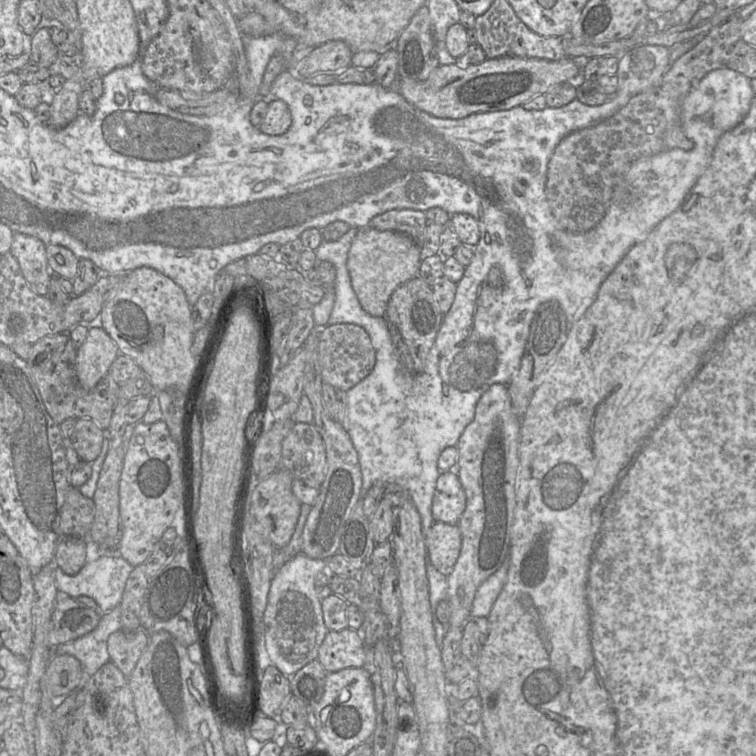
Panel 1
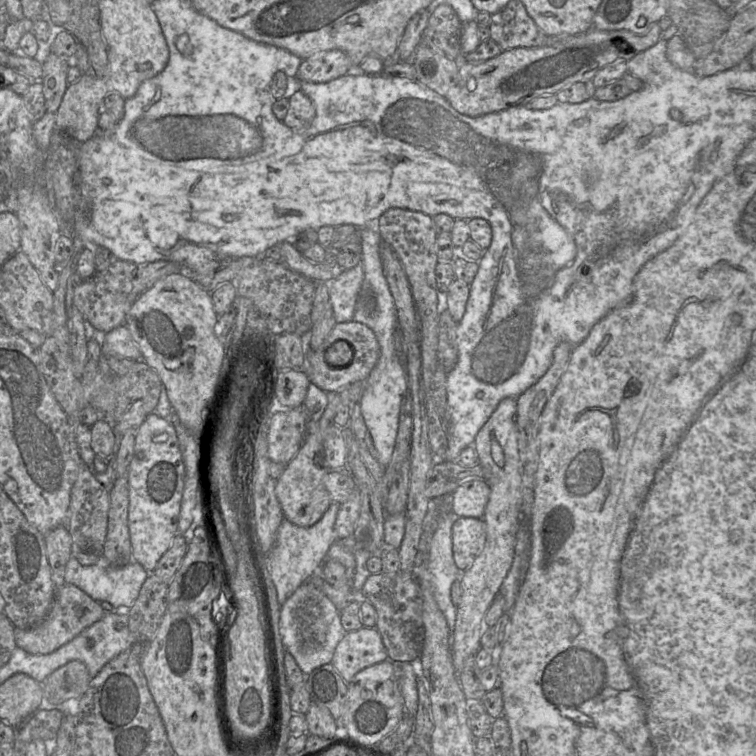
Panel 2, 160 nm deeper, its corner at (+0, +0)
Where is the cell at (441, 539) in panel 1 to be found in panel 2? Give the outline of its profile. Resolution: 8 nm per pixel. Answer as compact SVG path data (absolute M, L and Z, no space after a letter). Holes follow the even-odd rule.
M458 517L452 526L452 550L456 566L469 568L483 551L486 542L486 525L483 519Z

